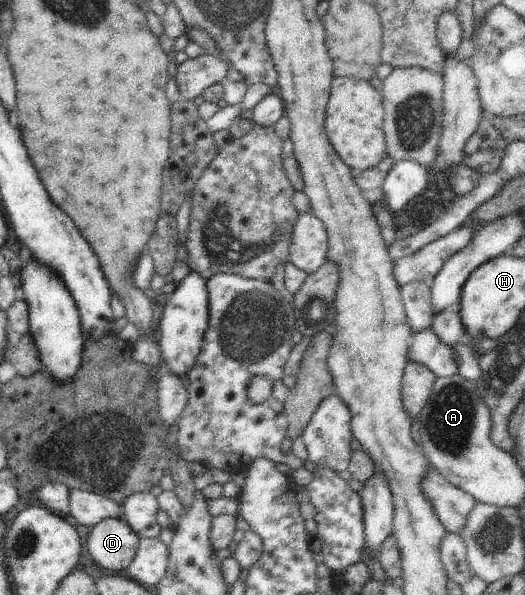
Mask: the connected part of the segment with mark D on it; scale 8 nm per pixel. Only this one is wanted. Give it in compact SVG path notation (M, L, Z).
M108 518L92 528L88 534L87 546L97 565L104 567L104 569L120 571L120 569L126 569L134 559L139 541L138 534L132 531L124 519Z

